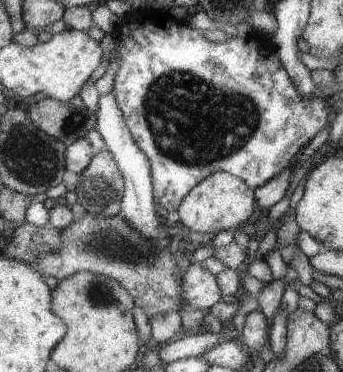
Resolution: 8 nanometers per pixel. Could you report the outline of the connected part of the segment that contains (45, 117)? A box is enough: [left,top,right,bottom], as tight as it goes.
[27,94,97,146]

